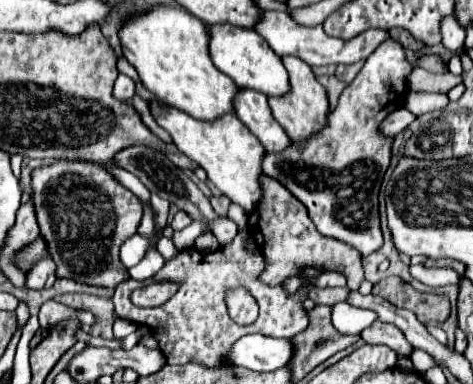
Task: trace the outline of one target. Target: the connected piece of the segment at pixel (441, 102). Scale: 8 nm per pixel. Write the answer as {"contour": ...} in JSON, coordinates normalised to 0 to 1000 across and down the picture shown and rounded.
{"contour":[[[860,237],[856,247],[856,279],[873,294],[873,299],[894,299],[903,289],[920,289],[932,279],[945,279],[949,253],[932,247],[932,242],[903,242]]]}

